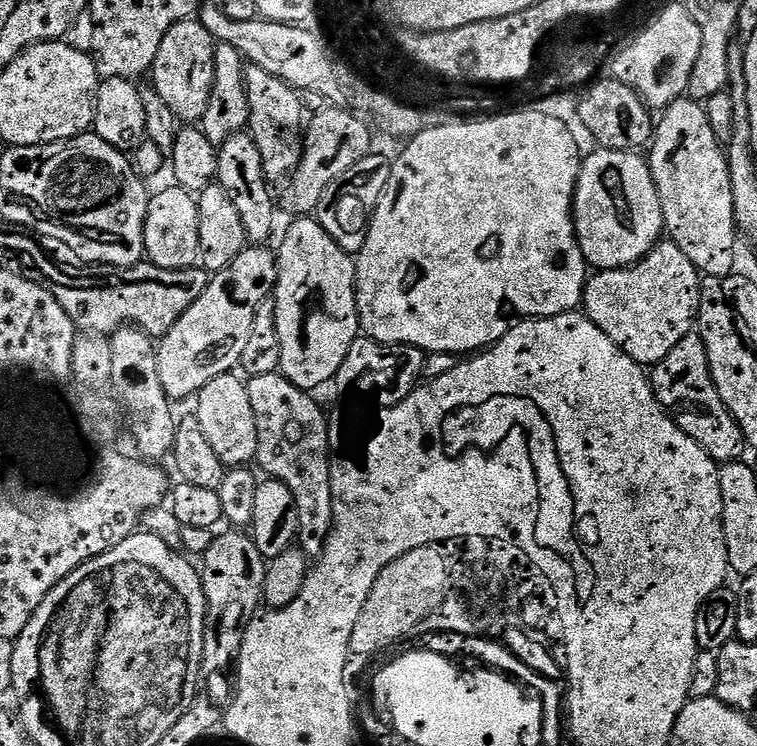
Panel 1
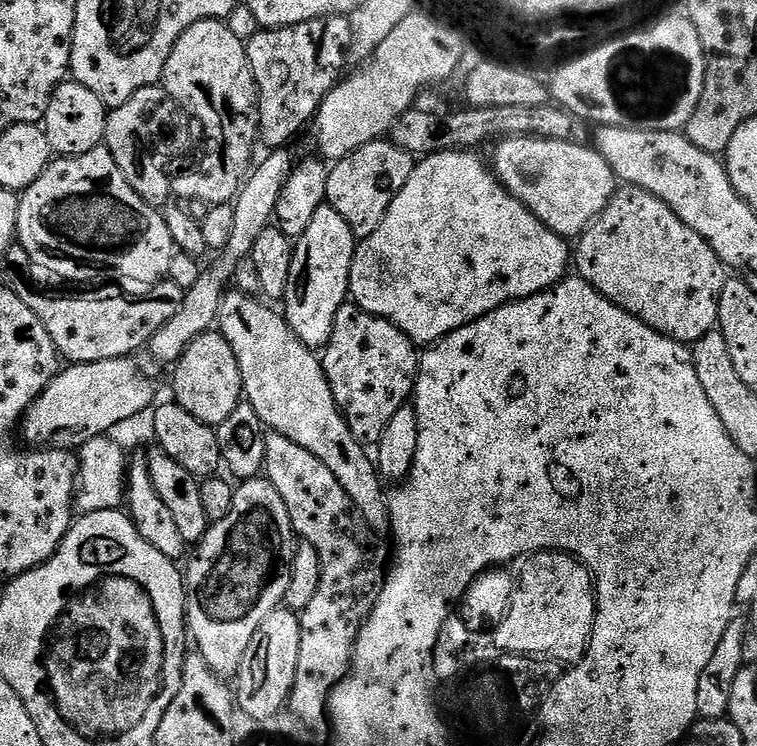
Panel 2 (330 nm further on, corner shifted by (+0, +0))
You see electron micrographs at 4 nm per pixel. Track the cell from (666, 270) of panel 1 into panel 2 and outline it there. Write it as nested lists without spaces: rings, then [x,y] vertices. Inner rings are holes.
[[[631,186],[617,187],[616,192],[612,195],[612,201],[606,206],[606,210],[602,210],[602,214],[598,214],[598,218],[587,230],[580,233],[575,241],[574,268],[575,271],[576,268],[580,271],[577,272],[579,279],[585,280],[590,286],[594,286],[594,290],[598,290],[598,294],[605,296],[611,304],[626,310],[626,314],[634,314],[634,318],[646,322],[646,326],[658,330],[658,334],[668,336],[671,340],[677,340],[679,344],[691,346],[695,344],[698,338],[702,338],[702,334],[713,331],[717,327],[720,318],[718,306],[720,305],[722,286],[726,279],[726,265],[720,261],[718,254],[714,254],[714,250],[709,246],[707,240],[703,240],[694,230],[690,230],[690,226],[686,226],[686,222],[682,222],[678,218],[678,214],[674,214],[674,210],[670,210],[670,206],[666,206],[666,202],[654,198],[654,194],[650,194],[646,190]]]

